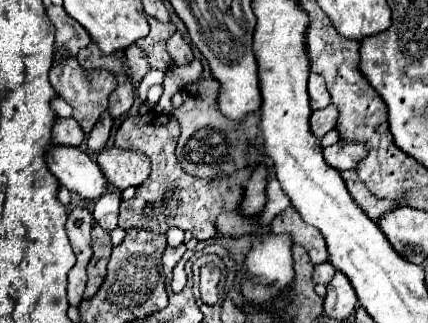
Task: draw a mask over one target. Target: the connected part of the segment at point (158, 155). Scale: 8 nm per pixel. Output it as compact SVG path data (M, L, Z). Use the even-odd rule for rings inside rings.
M148 112L144 116L128 116L114 138L114 144L118 148L128 148L146 154L152 160L152 174L144 183L137 187L133 198L123 200L120 206L120 222L118 226L122 230L130 228L142 228L150 232L160 232L164 234L168 228L180 228L180 230L190 230L194 238L198 240L210 240L216 236L216 216L224 210L234 210L242 200L244 186L254 168L248 166L237 170L230 175L230 178L224 178L220 182L200 182L180 168L174 148L180 136L178 122L172 114L158 114L158 112ZM169 187L169 192L168 192ZM160 198L170 198L170 200L160 200ZM154 202L154 216L152 218L142 218L142 206Z

